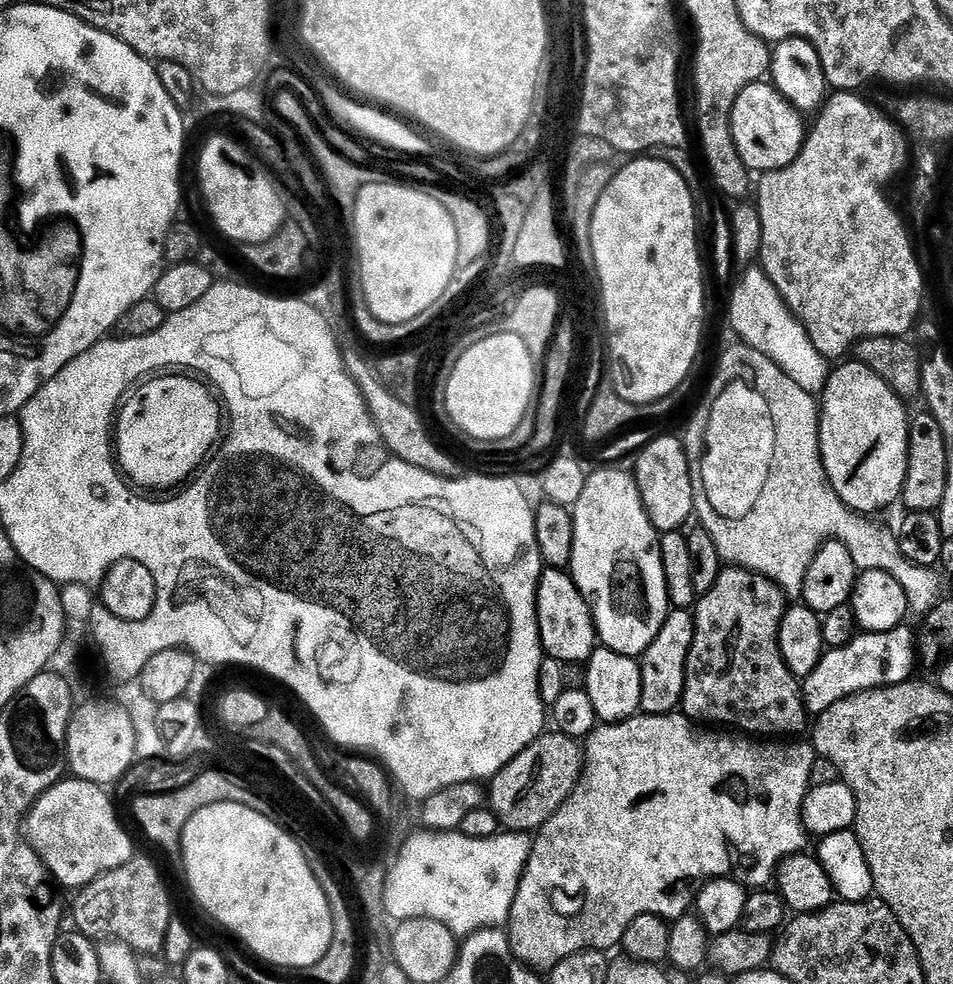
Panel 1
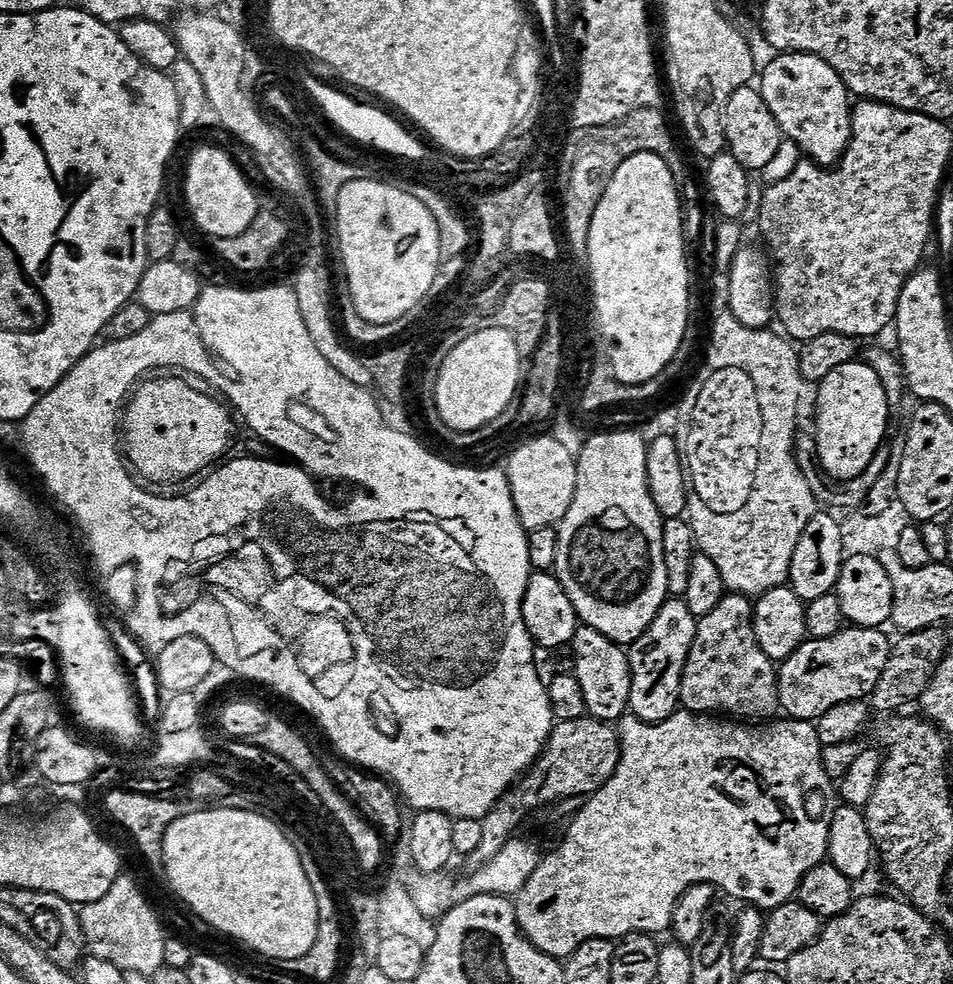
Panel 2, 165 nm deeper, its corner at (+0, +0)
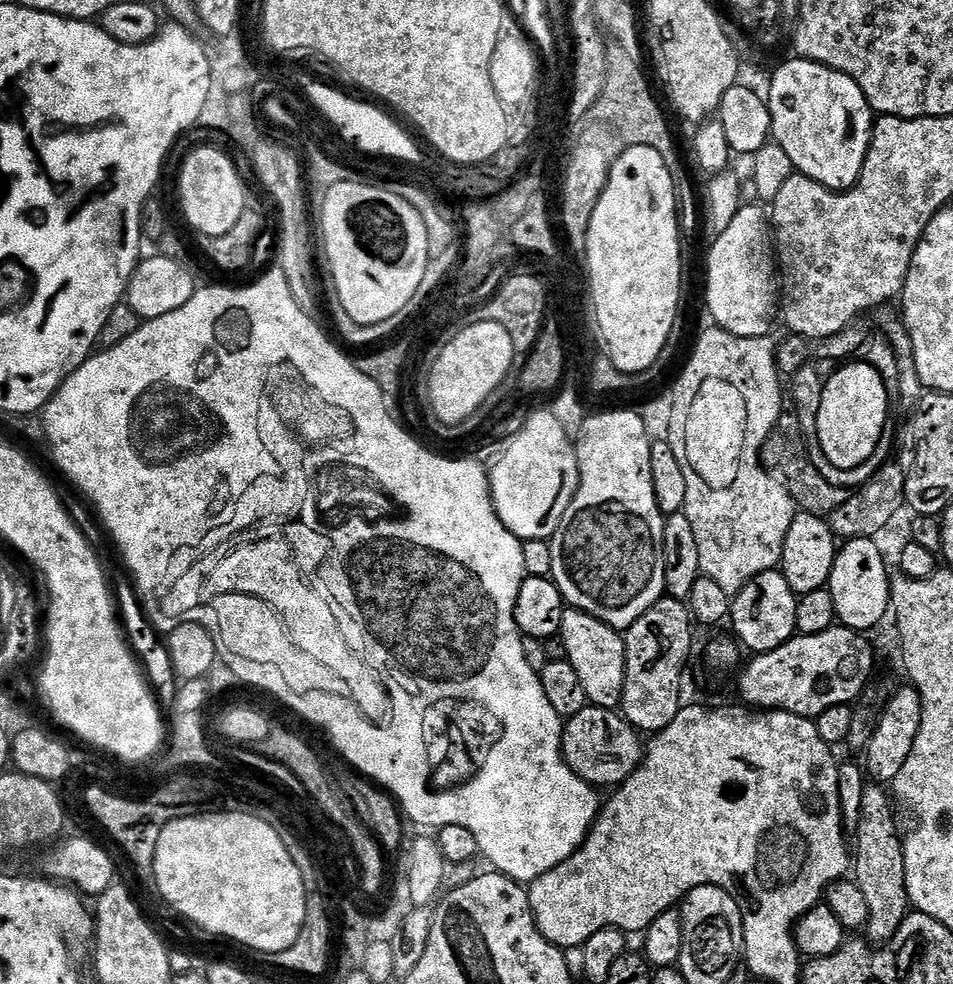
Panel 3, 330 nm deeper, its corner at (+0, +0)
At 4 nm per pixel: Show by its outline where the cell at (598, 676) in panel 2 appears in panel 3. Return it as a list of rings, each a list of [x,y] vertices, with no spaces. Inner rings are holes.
[[[568,606],[562,614],[562,626],[558,640],[564,643],[563,655],[582,681],[586,698],[594,708],[619,709],[624,702],[626,686],[626,646],[623,635],[606,622],[586,614],[582,610]]]

